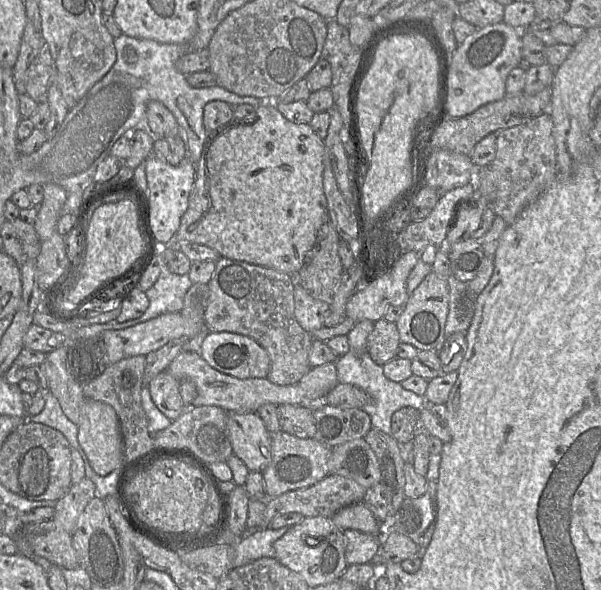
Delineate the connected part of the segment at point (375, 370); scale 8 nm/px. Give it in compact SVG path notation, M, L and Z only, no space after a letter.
M350 350L339 357L335 364L339 383L355 385L372 397L372 402L361 408L370 415L373 428L391 435L391 418L394 412L403 407L413 407L418 410L426 407L427 401L424 396L406 390L401 383L388 379L384 374L383 366L376 364L367 351L358 354Z

